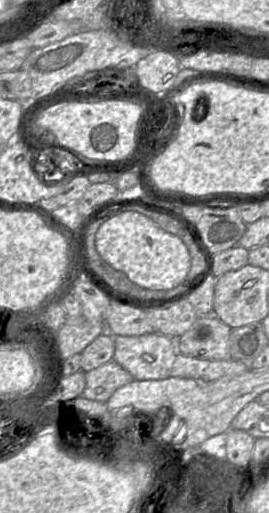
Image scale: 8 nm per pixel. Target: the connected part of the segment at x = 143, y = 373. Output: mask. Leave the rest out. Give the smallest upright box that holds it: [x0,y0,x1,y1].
[113,333,178,380]

